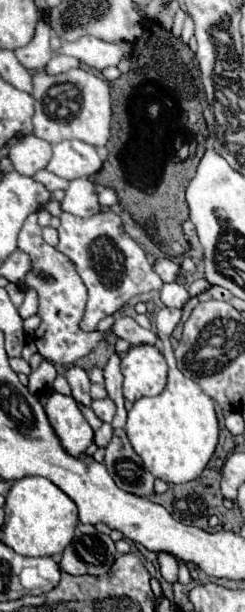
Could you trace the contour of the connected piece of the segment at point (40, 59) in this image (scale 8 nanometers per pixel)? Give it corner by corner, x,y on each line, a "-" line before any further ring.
40,20
36,26
36,34
32,38
32,42
24,48
16,50
16,58
18,62
32,72
44,70
44,66
48,64
48,60
52,58
52,50
50,50
50,26
46,20

